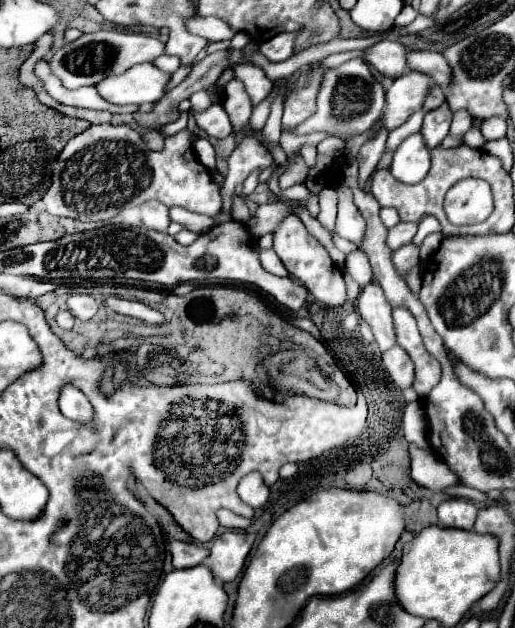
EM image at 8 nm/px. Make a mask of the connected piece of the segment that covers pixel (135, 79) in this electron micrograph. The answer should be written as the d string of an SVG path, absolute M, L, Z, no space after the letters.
M151 63L133 65L121 75L109 75L95 83L97 93L115 105L141 105L157 103L163 97L163 89L169 81L169 75L159 71Z

